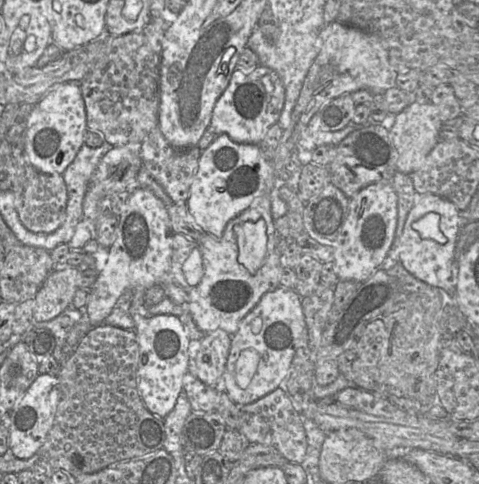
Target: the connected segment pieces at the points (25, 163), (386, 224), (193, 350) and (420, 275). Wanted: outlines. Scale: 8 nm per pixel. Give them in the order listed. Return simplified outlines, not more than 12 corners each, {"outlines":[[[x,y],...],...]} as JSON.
{"outlines":[[[12,154],[15,208],[26,229],[49,234],[64,222],[61,174]],[[391,182],[350,198],[333,246],[340,280],[360,284],[395,238]],[[216,330],[190,344],[189,372],[221,388],[232,336]],[[419,195],[400,239],[399,262],[458,304],[452,263],[458,208]]]}

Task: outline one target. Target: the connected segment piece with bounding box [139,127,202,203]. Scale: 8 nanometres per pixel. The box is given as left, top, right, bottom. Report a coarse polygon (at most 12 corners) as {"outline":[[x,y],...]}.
{"outline":[[159,127],[139,145],[142,165],[173,203],[186,202],[198,146],[172,146]]}

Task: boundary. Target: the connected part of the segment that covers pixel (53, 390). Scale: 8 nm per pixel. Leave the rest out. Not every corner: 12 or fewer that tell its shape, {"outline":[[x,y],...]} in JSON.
{"outline":[[40,374],[9,411],[9,454],[29,459],[45,443],[59,379]]}

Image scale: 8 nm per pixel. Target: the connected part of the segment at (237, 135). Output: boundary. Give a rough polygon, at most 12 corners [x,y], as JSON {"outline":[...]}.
{"outline":[[236,68],[209,130],[259,145],[285,99],[280,77]]}

